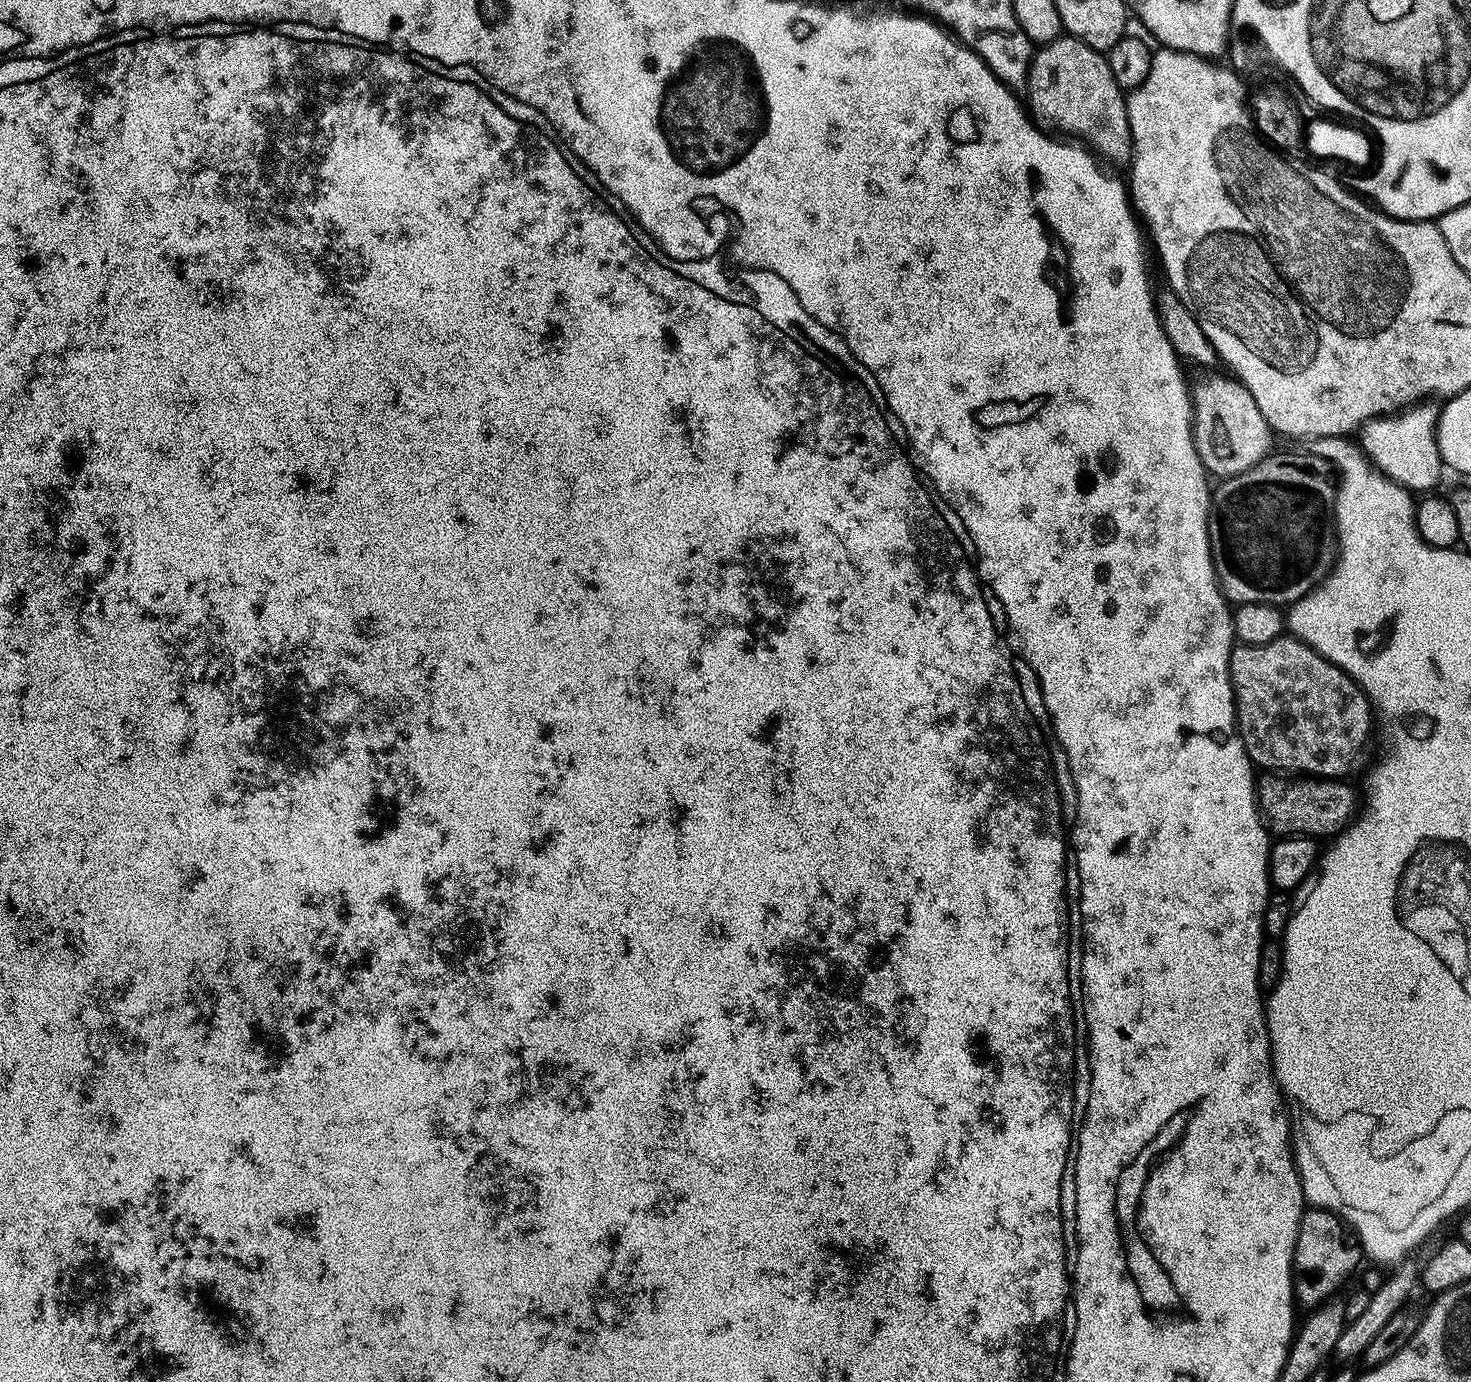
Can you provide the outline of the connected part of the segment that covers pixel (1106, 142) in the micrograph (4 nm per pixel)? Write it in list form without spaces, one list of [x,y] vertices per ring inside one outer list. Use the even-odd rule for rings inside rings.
[[[1067,34],[1049,44],[1039,45],[1032,53],[1032,64],[1028,68],[1027,92],[1027,111],[1042,122],[1045,129],[1075,138],[1091,149],[1105,165],[1127,165],[1131,161],[1132,131],[1128,121],[1128,101],[1124,89],[1114,82],[1114,73],[1110,71],[1105,53]]]

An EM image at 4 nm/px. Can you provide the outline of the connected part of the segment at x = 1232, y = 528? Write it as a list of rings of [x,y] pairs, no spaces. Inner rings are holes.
[[[1315,450],[1308,452],[1278,452],[1273,451],[1257,462],[1252,468],[1236,476],[1221,479],[1216,488],[1213,487],[1208,501],[1208,541],[1210,542],[1210,554],[1212,565],[1216,571],[1216,581],[1220,583],[1220,591],[1225,600],[1233,605],[1245,604],[1246,602],[1266,602],[1277,606],[1291,606],[1303,598],[1306,593],[1312,591],[1325,576],[1332,570],[1338,555],[1336,542],[1336,490],[1338,487],[1337,477],[1334,475],[1332,461],[1322,458]]]

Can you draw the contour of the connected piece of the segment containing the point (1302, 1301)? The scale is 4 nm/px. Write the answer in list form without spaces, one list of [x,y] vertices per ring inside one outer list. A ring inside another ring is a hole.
[[[1309,1207],[1300,1219],[1292,1255],[1294,1296],[1299,1307],[1311,1310],[1319,1308],[1324,1301],[1333,1299],[1339,1293],[1336,1291],[1343,1286],[1344,1279],[1359,1266],[1360,1260],[1362,1261],[1362,1249],[1355,1231],[1333,1212]]]

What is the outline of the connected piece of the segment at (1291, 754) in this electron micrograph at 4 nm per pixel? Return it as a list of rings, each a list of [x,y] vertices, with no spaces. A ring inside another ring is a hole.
[[[1285,634],[1274,638],[1274,642],[1266,642],[1266,646],[1250,646],[1249,644],[1237,643],[1230,654],[1230,678],[1232,679],[1232,693],[1236,699],[1236,729],[1244,743],[1244,749],[1248,751],[1248,759],[1260,770],[1271,770],[1281,774],[1299,774],[1304,778],[1323,778],[1335,780],[1337,778],[1348,778],[1348,775],[1356,768],[1356,763],[1364,756],[1364,747],[1368,739],[1374,736],[1374,709],[1368,701],[1368,695],[1355,684],[1345,672],[1334,662],[1322,658],[1306,642],[1302,642],[1297,636]]]

